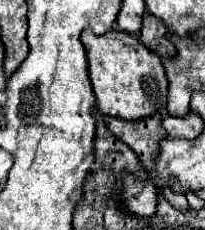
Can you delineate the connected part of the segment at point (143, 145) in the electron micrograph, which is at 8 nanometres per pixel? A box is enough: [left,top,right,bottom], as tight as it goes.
[104,112,164,176]

